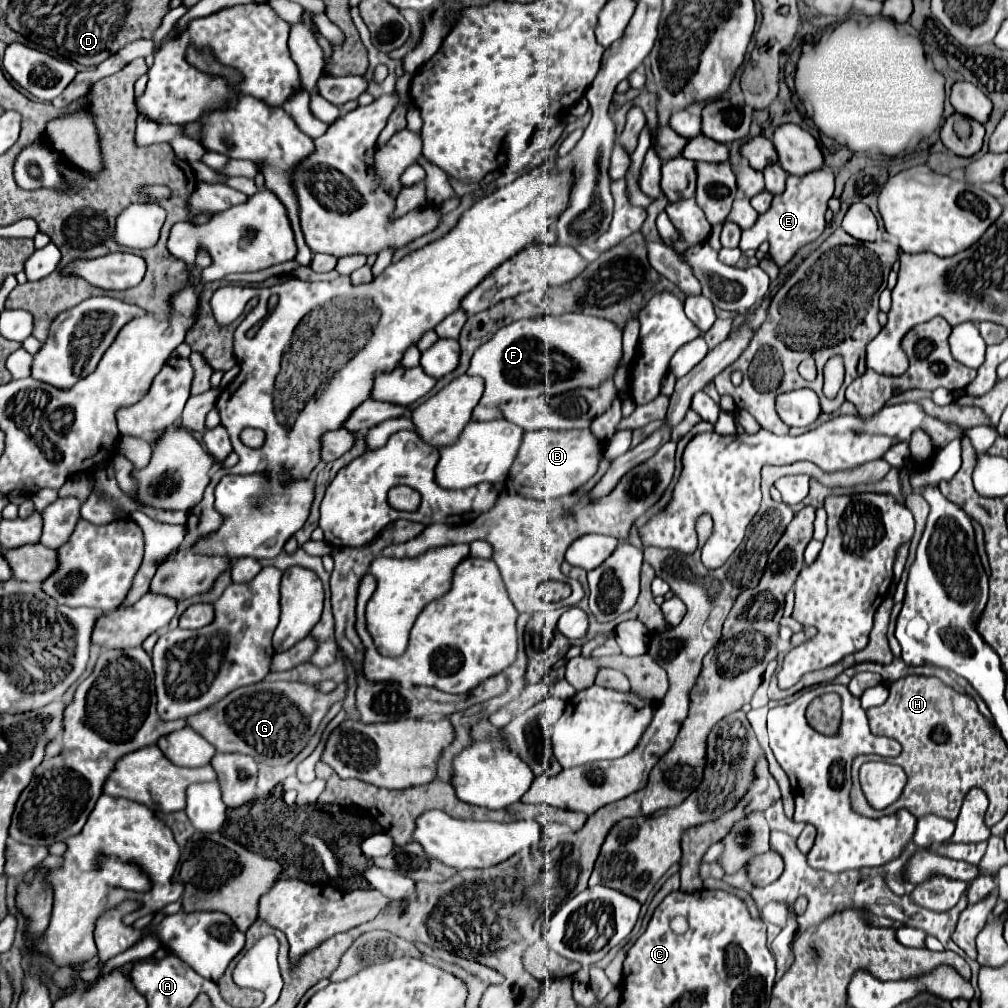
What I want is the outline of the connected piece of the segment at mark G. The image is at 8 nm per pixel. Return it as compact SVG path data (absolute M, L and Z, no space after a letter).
M258 681L222 697L218 703L186 717L186 725L200 733L218 753L244 753L256 763L284 765L292 761L316 733L322 717L334 701L344 701L348 683L324 695L310 683Z

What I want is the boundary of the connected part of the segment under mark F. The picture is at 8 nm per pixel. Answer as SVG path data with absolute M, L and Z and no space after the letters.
M578 313L514 321L474 351L468 373L484 379L486 389L480 403L488 407L514 399L558 395L574 387L596 387L602 379L614 375L622 357L620 333L620 327L608 319Z

